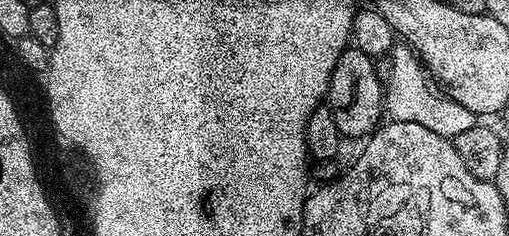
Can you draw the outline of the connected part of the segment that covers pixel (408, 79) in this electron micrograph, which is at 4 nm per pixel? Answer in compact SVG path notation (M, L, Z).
M407 44L393 45L390 51L392 67L386 70L384 82L384 109L387 117L394 122L406 124L422 124L422 128L430 128L430 132L438 132L438 136L455 140L462 132L478 125L478 115L470 112L470 108L462 108L454 99L445 96L434 88L423 62L417 58L411 46Z

